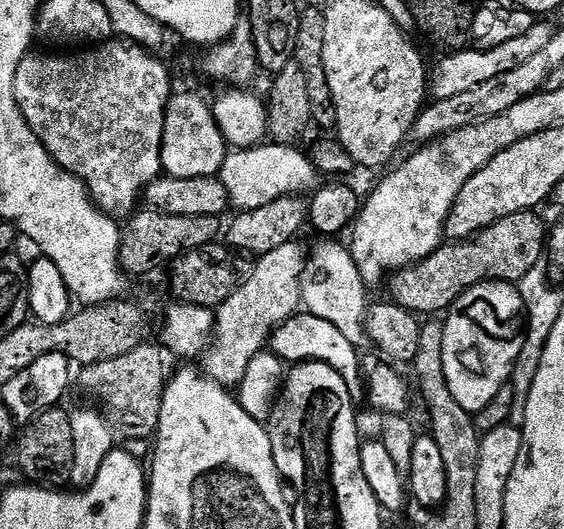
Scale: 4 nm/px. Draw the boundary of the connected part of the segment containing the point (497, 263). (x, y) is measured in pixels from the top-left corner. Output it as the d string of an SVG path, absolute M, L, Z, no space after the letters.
M532 210L510 214L470 240L441 243L434 254L403 269L395 277L391 299L417 314L444 314L466 290L485 284L487 280L519 282L546 256L546 224L544 228L536 215Z

